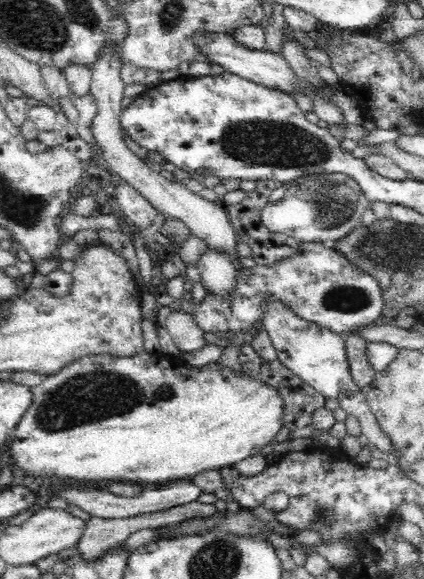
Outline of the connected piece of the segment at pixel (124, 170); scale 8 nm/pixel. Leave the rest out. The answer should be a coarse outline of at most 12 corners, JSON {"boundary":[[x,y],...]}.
{"boundary":[[102,51],[89,91],[91,133],[109,172],[160,214],[184,222],[240,271],[222,202],[153,171],[124,142],[121,58]]}

